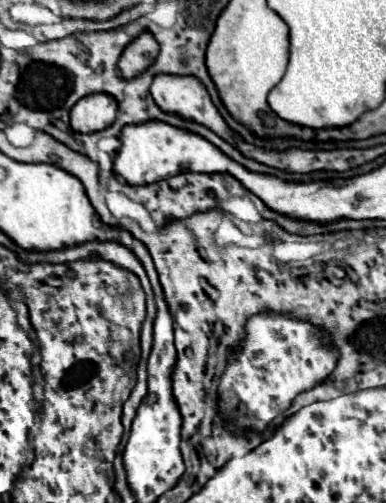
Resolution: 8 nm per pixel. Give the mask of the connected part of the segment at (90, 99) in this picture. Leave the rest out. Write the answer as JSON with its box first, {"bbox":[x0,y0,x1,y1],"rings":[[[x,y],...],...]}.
{"bbox":[70,93,118,133],"rings":[[[94,93],[82,97],[70,111],[70,127],[76,133],[96,133],[110,127],[116,119],[118,105],[110,95]]]}

